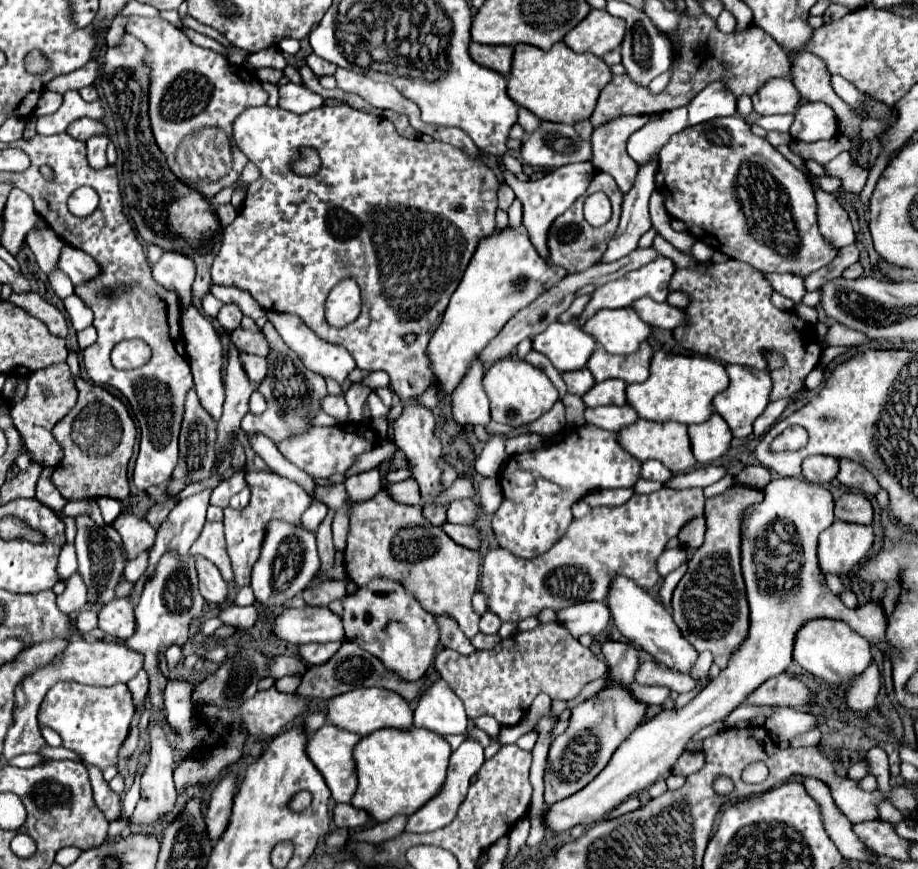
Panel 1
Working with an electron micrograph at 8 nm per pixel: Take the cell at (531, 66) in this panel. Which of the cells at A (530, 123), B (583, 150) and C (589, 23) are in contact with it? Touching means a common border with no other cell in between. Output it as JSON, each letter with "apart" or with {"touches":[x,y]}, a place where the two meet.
{"A":{"touches":[531,112]},"B":{"touches":[557,122]},"C":{"touches":[580,52]}}

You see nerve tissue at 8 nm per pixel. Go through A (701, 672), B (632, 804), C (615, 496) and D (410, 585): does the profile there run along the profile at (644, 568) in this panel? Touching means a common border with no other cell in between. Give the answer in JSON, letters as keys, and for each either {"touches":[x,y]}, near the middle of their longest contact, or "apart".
{"A":"apart","B":"apart","C":{"touches":[614,506]},"D":{"touches":[478,576]}}

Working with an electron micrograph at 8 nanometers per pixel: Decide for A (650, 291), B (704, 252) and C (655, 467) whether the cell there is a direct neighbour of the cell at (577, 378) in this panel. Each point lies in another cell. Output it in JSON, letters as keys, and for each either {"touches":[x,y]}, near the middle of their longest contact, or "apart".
{"A":"apart","B":"apart","C":"apart"}

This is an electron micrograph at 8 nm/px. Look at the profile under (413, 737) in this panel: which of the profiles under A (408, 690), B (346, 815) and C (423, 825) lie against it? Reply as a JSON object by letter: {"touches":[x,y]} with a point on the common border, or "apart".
{"A":"apart","B":{"touches":[360,808]},"C":{"touches":[439,789]}}

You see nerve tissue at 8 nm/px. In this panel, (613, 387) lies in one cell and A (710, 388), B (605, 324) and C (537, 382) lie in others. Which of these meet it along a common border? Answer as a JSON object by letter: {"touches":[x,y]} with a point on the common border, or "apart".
{"A":{"touches":[625,394]},"B":"apart","C":"apart"}

